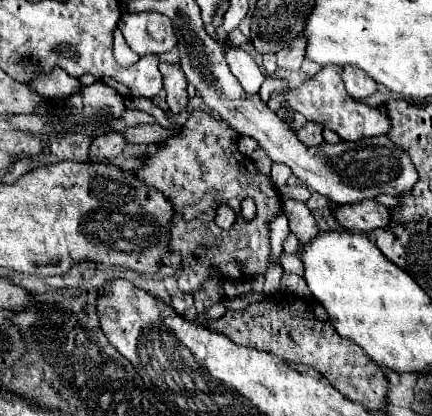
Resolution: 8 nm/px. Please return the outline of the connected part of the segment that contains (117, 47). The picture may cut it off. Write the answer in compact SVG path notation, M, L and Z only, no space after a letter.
M120 28L114 30L113 53L116 62L120 64L120 66L132 66L132 64L136 64L136 60L138 60L138 56L136 56L136 54L130 50L130 46L126 44L126 40L124 40Z

